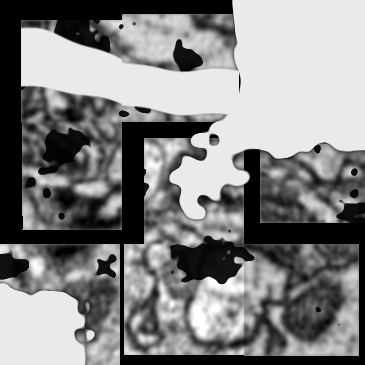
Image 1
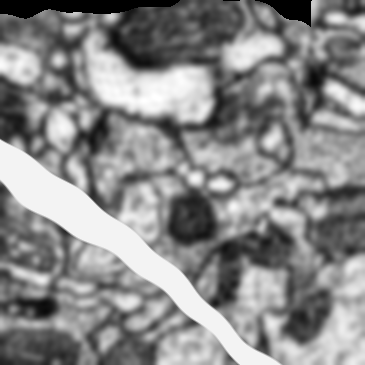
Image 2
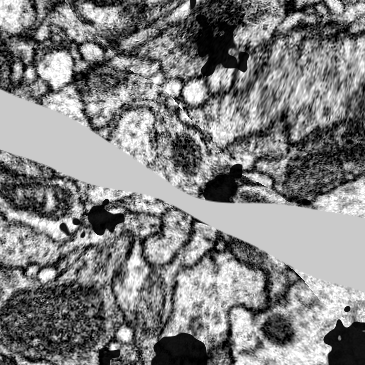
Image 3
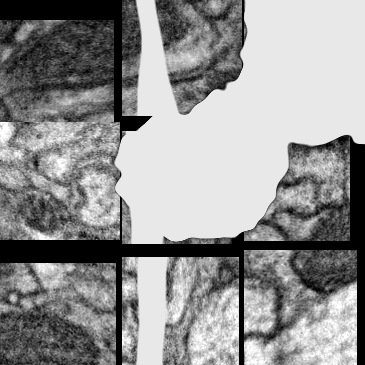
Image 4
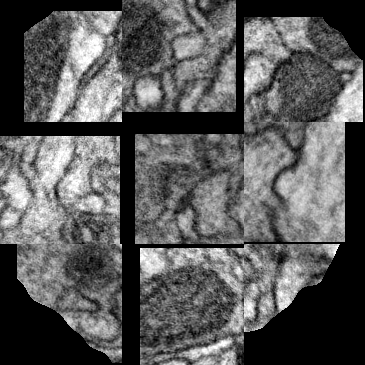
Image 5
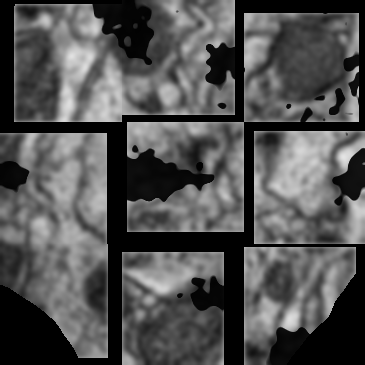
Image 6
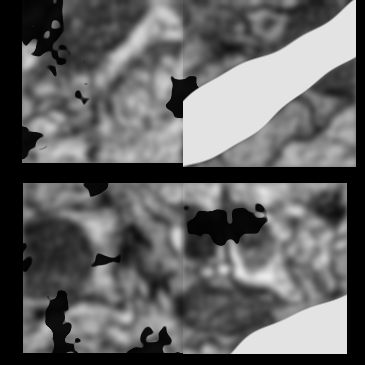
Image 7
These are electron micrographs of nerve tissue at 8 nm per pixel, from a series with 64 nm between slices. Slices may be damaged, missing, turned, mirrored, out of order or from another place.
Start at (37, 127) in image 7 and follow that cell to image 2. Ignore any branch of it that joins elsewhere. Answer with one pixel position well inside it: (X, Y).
(62, 130)

